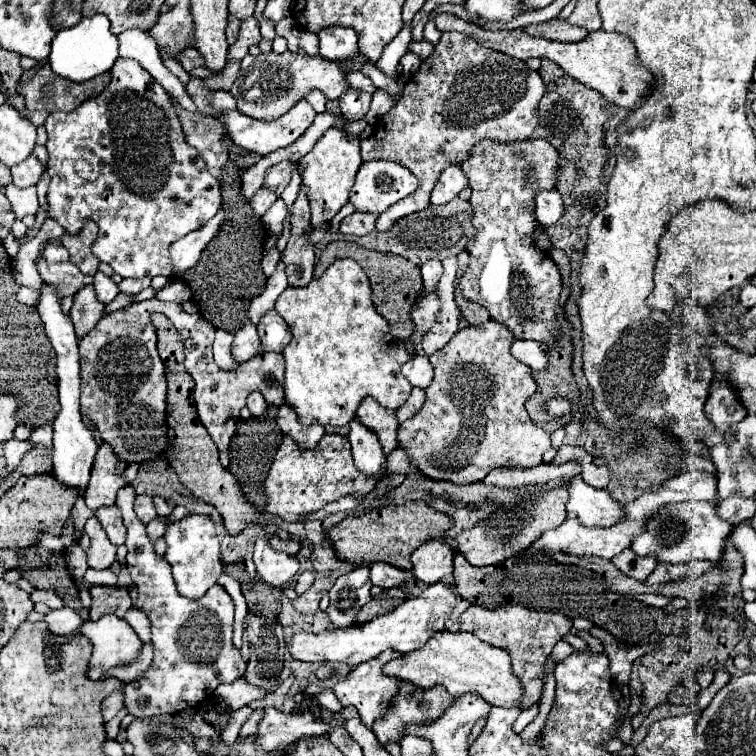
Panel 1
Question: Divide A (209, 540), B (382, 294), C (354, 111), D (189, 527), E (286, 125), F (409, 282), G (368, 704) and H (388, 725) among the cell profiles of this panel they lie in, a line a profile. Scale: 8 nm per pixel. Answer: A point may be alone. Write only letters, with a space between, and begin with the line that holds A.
A D
B F
C
E
G
H

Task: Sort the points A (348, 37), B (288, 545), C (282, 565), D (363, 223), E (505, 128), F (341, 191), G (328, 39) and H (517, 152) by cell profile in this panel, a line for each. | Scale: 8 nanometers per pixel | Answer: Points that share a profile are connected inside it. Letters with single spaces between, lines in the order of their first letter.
A G
B
C
D
E
F
H

